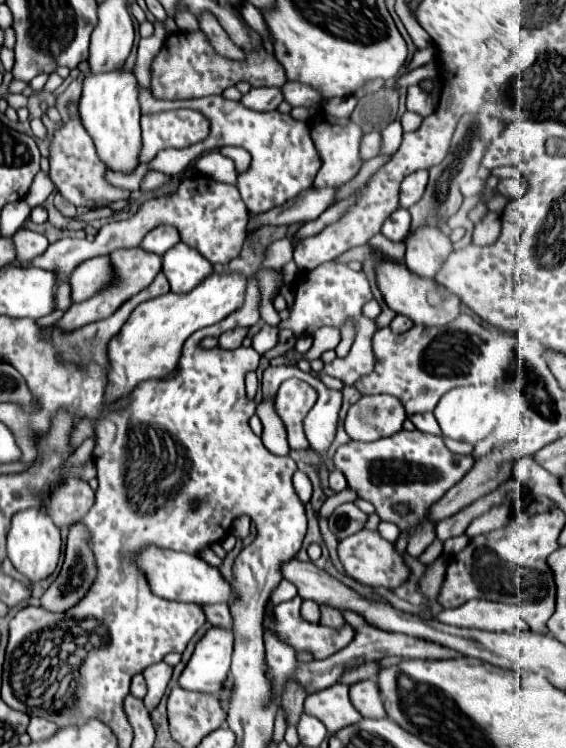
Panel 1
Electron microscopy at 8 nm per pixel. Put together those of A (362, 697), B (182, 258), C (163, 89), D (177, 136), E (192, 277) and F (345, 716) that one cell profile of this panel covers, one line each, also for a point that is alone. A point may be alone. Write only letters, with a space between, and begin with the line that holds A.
A
B E
C
D
F

